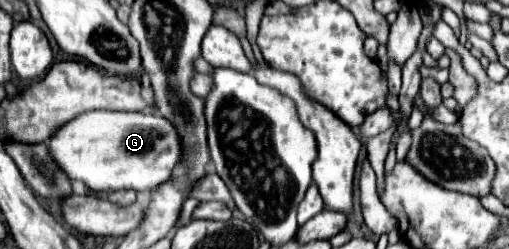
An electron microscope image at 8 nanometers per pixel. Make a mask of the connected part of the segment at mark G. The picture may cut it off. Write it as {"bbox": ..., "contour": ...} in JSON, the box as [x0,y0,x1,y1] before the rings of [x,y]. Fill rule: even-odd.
{"bbox":[46,112,182,192],"contour":[[[146,112],[80,114],[74,122],[58,128],[46,146],[72,180],[82,180],[94,192],[152,192],[154,186],[168,182],[172,170],[182,162],[182,140],[176,126],[162,114]]]}

